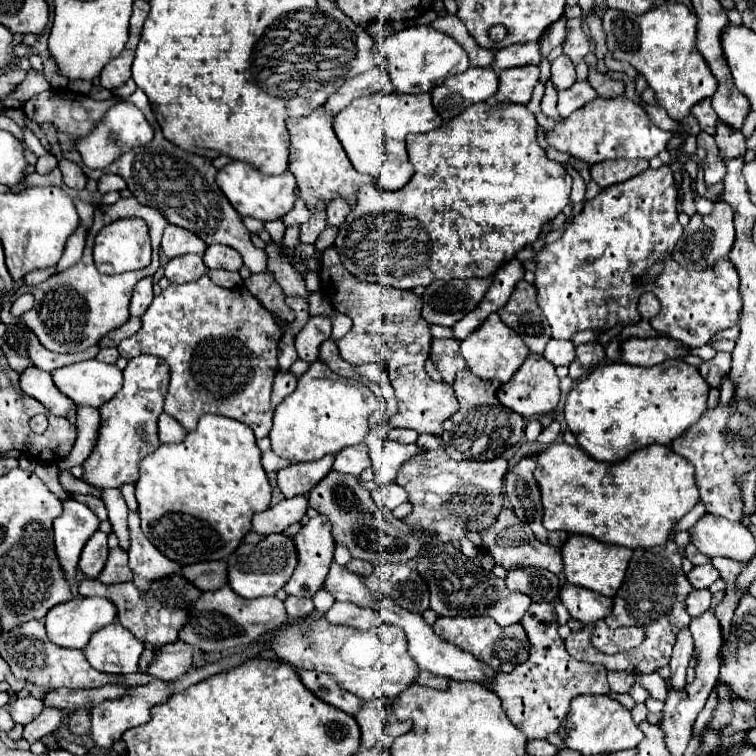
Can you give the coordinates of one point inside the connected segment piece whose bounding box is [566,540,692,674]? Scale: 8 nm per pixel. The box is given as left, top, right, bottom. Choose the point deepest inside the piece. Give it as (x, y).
(653, 594)

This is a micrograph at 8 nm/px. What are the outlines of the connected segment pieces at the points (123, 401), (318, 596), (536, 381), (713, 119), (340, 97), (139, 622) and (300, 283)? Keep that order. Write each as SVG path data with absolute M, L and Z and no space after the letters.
M144 354L138 358L132 358L128 362L128 366L124 368L124 386L120 388L120 392L108 400L106 404L100 406L100 432L98 432L98 444L92 450L92 454L88 456L88 460L84 462L84 476L82 480L96 486L96 488L120 488L126 482L136 482L138 480L138 462L148 456L150 452L154 452L160 442L158 442L158 416L162 414L162 404L164 404L164 396L168 390L168 380L170 380L170 372L168 366L162 358Z
M322 588L320 592L314 594L312 602L314 602L314 606L316 606L318 612L326 612L326 610L330 610L330 606L332 606L336 600L334 600L334 596L330 596L330 592L326 592L326 590Z
M530 352L530 356L526 358L526 364L522 364L522 368L512 376L512 380L500 386L498 400L506 408L514 410L524 418L538 418L542 414L556 410L560 402L560 380L554 372L554 364L550 364L542 354Z
M710 100L698 102L698 104L692 108L692 116L698 120L698 124L700 124L700 128L702 128L704 132L710 132L710 134L714 136L716 124L718 124L718 116L716 116L716 112L712 110Z
M374 68L366 74L354 76L350 80L346 80L346 84L342 84L326 102L326 108L332 114L338 114L342 108L346 108L352 100L362 98L362 96L370 96L370 94L390 94L396 88L390 82L390 76L386 70Z
M180 572L166 576L164 580L154 580L150 584L150 590L144 592L144 596L134 582L106 586L92 578L82 580L78 586L78 592L82 596L104 596L104 598L112 600L118 608L118 622L124 628L128 628L140 642L148 642L156 648L178 640L178 634L184 628L186 618L190 614L190 602L198 600L198 594L202 594L202 590L194 588L194 584L190 584L190 580L186 580Z
M270 242L266 246L266 252L268 252L268 272L274 274L274 278L278 280L284 296L294 296L294 298L304 298L308 300L310 298L310 292L306 290L306 284L304 284L304 276L300 272L296 272L284 256L280 256L278 248L274 242Z

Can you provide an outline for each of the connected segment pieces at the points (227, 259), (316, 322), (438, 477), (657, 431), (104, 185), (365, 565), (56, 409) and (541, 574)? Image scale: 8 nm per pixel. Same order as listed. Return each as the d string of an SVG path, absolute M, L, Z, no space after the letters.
M214 244L214 246L206 248L206 252L204 252L204 264L210 270L238 272L242 268L242 256L234 248L230 248L230 246Z
M326 314L310 316L302 332L296 336L296 352L298 358L306 362L318 360L318 346L330 338L332 332L332 320Z
M422 450L398 470L396 484L408 492L408 500L414 504L414 512L404 518L416 530L428 530L438 534L442 542L458 542L468 532L484 532L494 524L498 512L504 506L502 480L508 462L498 458L490 462L474 460L452 460L446 450Z
M666 360L666 364L654 368L612 362L596 368L570 390L564 404L564 418L568 430L588 456L614 464L652 444L670 446L674 438L686 432L706 412L706 398L706 380L698 368L682 360Z
M104 174L98 180L98 190L100 192L116 192L116 190L120 192L124 188L126 188L126 182L120 176L116 176L116 174Z
M352 560L348 566L346 566L348 572L354 572L358 576L370 576L370 572L374 572L374 566L370 562L362 562L362 560Z
M36 366L26 368L20 374L20 388L32 398L36 398L38 402L42 402L50 412L54 412L54 416L66 418L68 412L76 406L66 394L62 394L56 388L56 384L52 382L52 374Z
M518 568L506 574L506 586L528 594L534 602L554 602L560 592L560 578L540 568Z

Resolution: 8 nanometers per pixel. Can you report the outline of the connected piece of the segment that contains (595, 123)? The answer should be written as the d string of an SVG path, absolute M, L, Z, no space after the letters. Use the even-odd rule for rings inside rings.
M626 96L618 98L596 98L594 102L582 106L580 110L572 112L568 118L556 122L552 130L546 132L548 144L560 152L570 154L572 158L588 164L598 164L604 160L616 160L616 158L654 158L662 150L666 150L670 142L670 132L660 130L654 126L644 108Z

